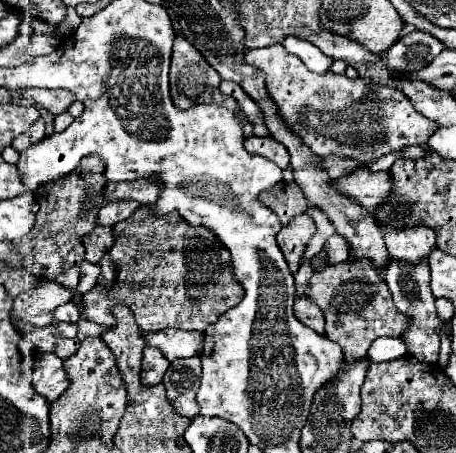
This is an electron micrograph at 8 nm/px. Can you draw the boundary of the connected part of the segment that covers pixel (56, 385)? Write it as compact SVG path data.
M43 353L39 363L33 367L33 387L49 403L57 401L69 387L69 377L63 369L63 361L55 353Z

